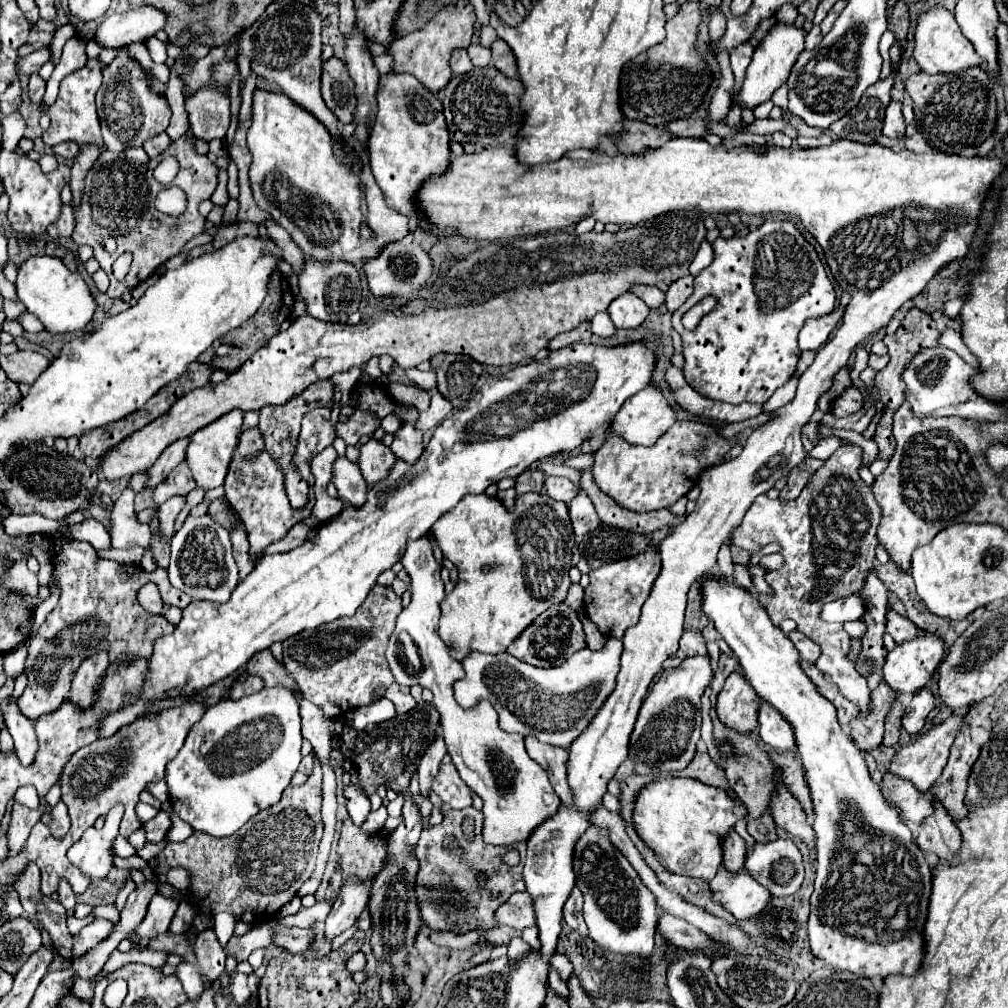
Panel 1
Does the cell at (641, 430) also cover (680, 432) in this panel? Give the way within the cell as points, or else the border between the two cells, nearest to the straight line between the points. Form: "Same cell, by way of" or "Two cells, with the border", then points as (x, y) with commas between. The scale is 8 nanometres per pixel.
Two cells, with the border (609, 435), (622, 437), (633, 445), (650, 447), (654, 445), (654, 442), (663, 433), (667, 432), (669, 427), (672, 427), (677, 422)

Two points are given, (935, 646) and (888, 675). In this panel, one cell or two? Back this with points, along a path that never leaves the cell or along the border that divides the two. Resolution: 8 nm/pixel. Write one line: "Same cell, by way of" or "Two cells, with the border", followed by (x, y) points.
Same cell, by way of (914, 644)

